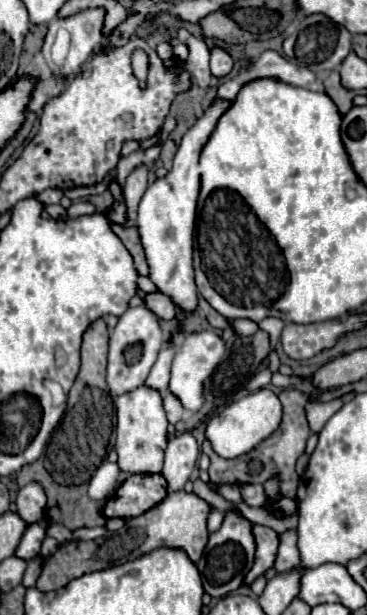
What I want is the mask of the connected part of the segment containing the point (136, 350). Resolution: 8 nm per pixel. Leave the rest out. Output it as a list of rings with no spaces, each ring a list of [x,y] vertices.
[[[134,306],[126,310],[110,336],[110,350],[108,350],[108,386],[118,396],[142,386],[150,374],[150,368],[156,362],[156,354],[160,352],[164,342],[164,332],[160,328],[158,316],[146,306]]]

